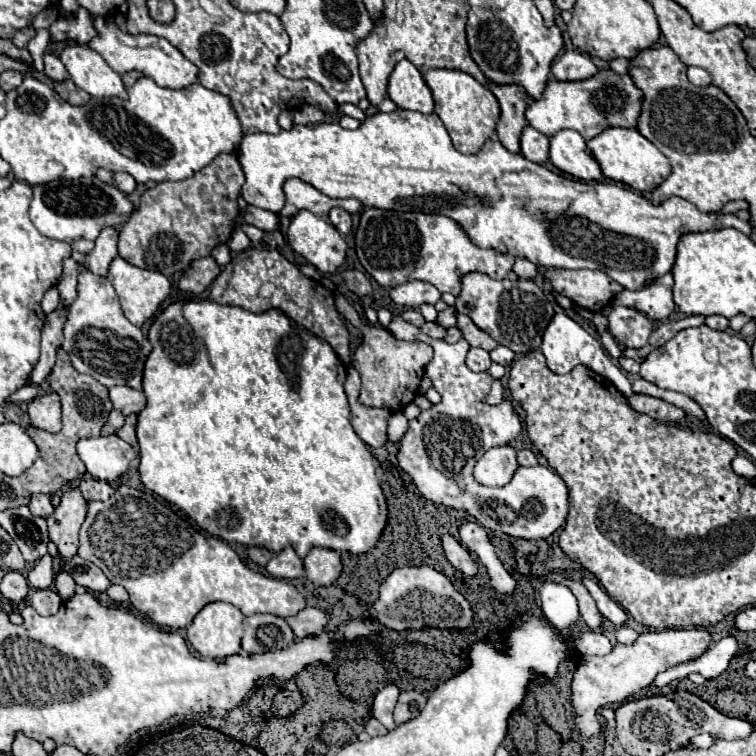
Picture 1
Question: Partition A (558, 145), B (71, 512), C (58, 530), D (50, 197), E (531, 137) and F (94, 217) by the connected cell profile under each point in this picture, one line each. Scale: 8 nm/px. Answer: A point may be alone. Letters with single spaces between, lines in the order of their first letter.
A
B C
D F
E

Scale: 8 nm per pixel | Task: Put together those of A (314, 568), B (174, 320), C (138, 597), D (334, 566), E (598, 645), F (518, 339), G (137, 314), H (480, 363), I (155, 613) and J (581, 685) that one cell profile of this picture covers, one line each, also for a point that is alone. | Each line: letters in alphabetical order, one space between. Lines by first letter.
A D
B
C I
E
F
G
H
J

